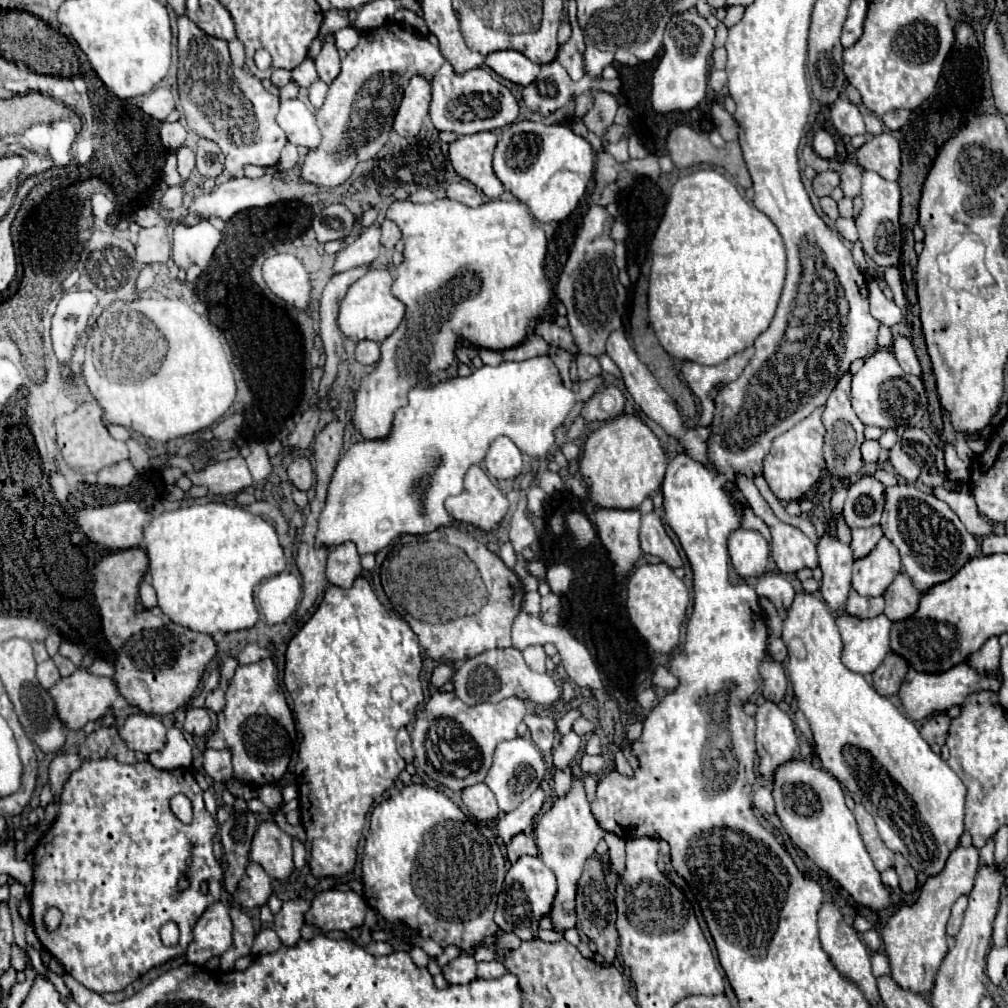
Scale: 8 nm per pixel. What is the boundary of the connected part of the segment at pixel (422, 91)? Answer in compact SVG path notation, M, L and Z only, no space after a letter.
M412 76L410 84L404 90L404 98L394 118L394 130L404 136L412 138L418 134L424 118L428 116L430 108L430 82L422 76Z

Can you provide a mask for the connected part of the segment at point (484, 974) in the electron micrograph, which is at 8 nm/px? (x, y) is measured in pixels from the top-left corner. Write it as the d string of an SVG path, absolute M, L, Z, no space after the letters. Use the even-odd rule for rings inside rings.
M498 960L478 962L478 978L498 978L498 976L504 976L504 974L506 974L506 968Z

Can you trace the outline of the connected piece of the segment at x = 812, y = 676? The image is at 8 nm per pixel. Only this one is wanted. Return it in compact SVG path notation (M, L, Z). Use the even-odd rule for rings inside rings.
M806 592L796 594L782 630L784 644L790 644L792 638L800 638L806 646L804 660L790 656L788 672L798 710L804 712L812 728L822 768L860 798L862 806L874 816L880 838L892 852L900 852L916 872L924 872L926 876L942 872L950 852L958 848L960 836L964 832L966 786L962 788L958 774L930 750L928 742L920 736L912 720L908 720L886 696L880 696L862 674L852 672L842 664L844 644L838 626L818 596Z

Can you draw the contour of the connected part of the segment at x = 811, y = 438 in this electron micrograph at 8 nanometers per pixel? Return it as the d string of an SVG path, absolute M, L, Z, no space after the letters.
M816 408L808 418L804 418L802 422L792 426L788 432L772 440L770 452L764 456L762 476L766 478L766 482L770 484L770 490L774 492L778 500L784 500L784 502L798 500L822 476L826 466L824 452L822 452L826 428L820 416L822 416L822 408Z

